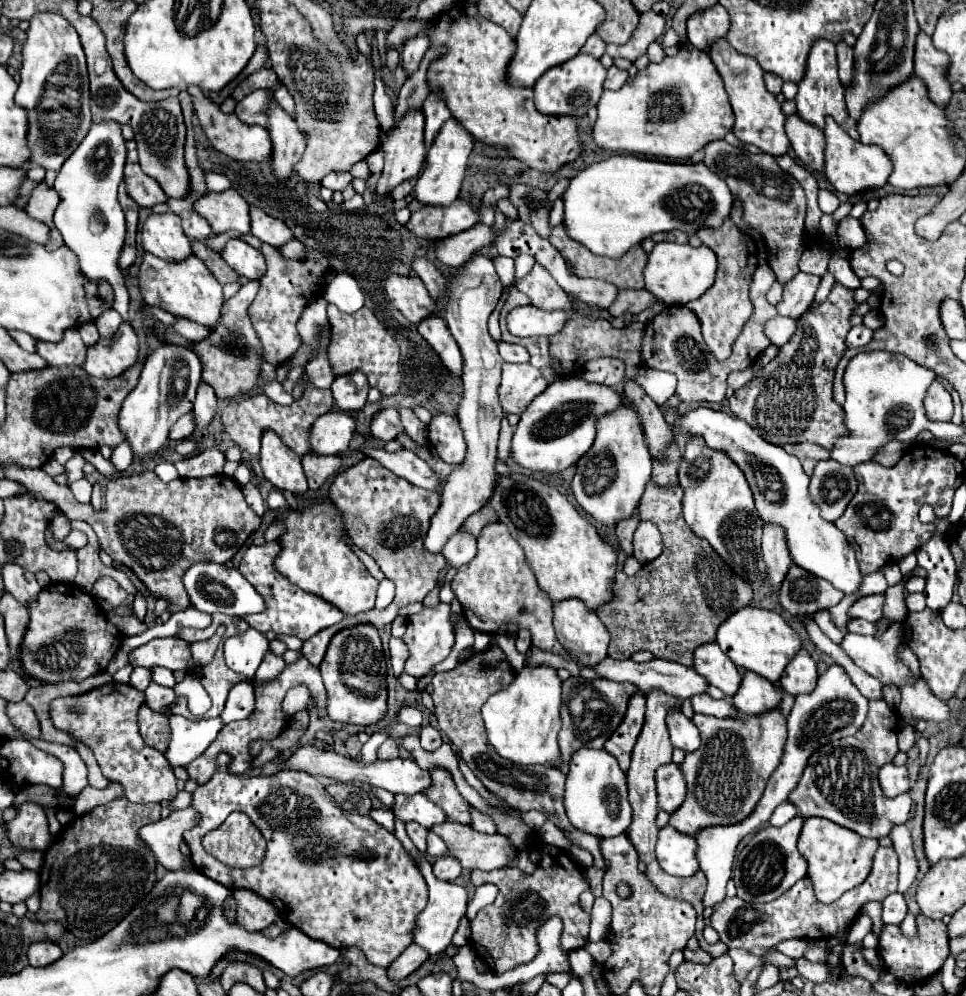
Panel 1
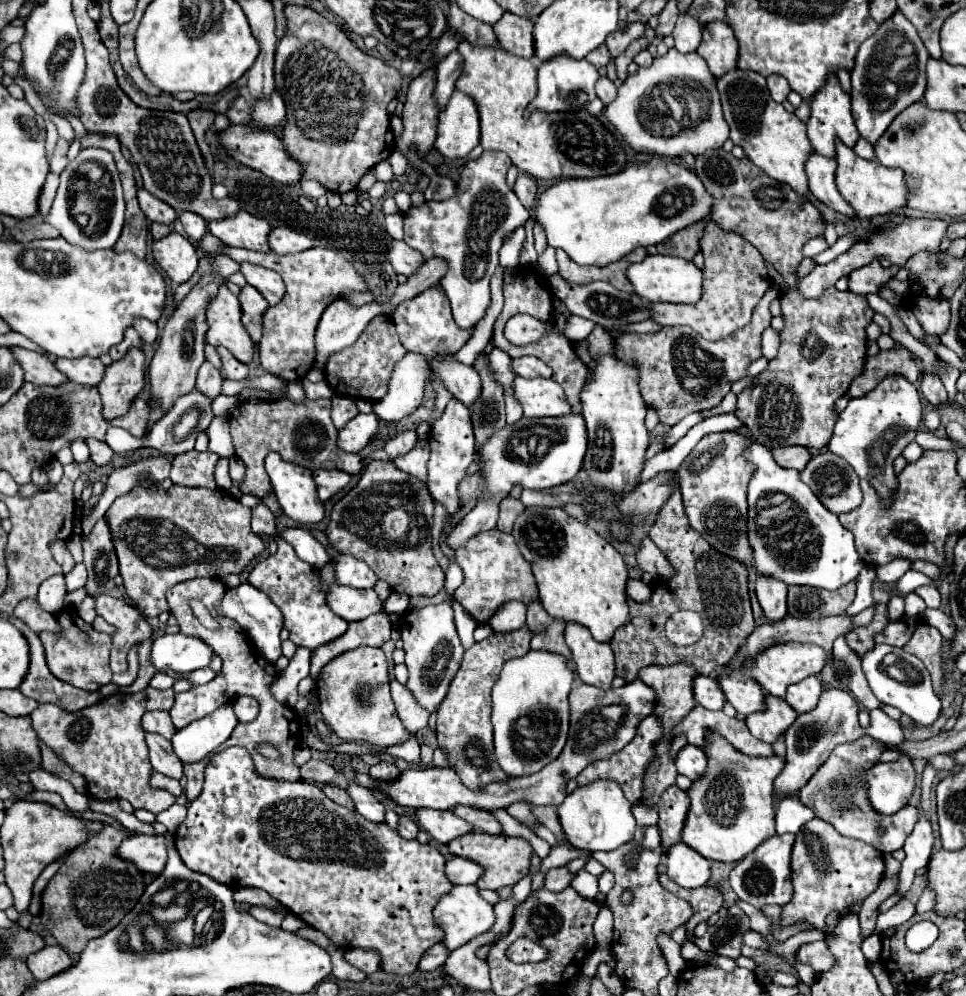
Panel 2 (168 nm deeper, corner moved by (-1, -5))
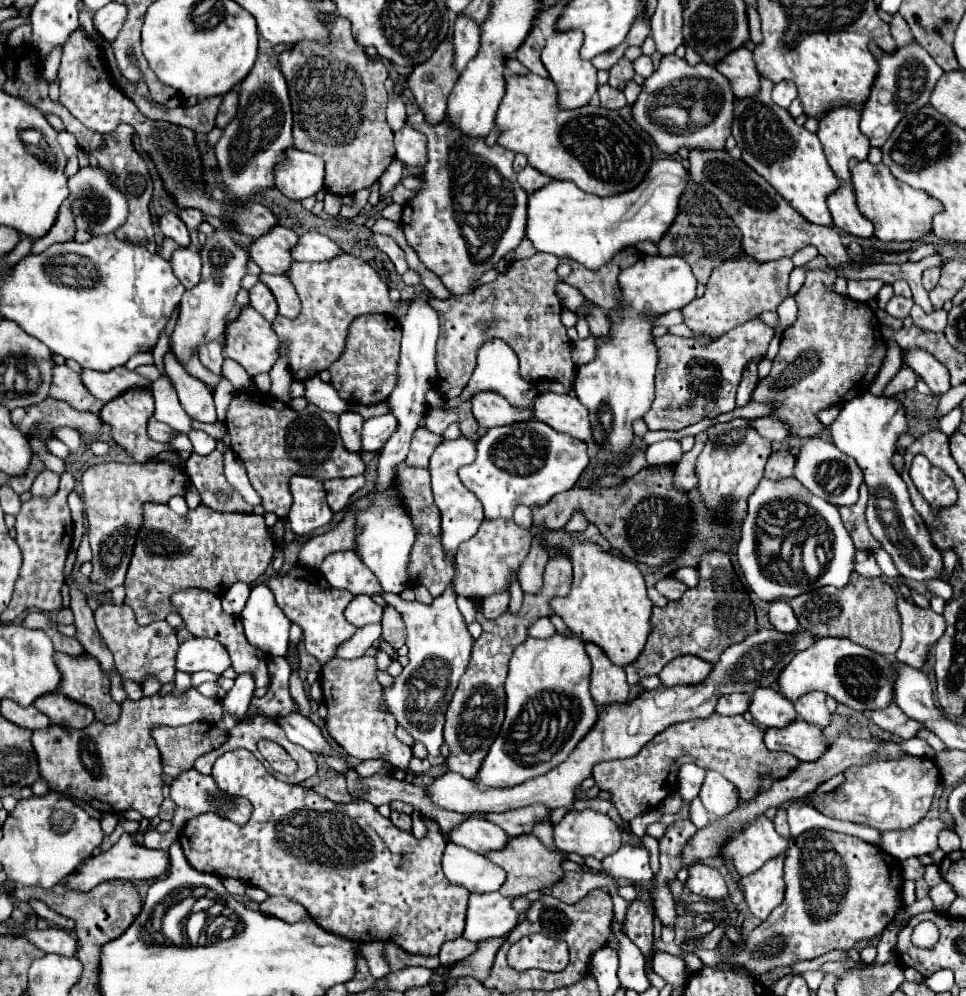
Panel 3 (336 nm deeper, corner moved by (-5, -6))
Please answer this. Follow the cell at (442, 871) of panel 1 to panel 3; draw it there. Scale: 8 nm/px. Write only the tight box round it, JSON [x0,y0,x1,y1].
[443,843,505,893]

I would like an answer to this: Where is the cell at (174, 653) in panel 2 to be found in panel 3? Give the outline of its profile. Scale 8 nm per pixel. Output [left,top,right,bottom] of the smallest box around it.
[175,639,231,675]

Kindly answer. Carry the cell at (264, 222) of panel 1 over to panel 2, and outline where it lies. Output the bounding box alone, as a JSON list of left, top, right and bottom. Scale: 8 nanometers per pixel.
[269,228,313,254]

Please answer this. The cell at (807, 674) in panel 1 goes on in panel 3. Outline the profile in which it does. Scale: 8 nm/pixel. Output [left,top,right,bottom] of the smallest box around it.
[793,691,831,727]

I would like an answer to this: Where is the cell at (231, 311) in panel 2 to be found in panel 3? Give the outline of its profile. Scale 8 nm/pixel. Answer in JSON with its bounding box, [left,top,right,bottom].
[223,307,279,377]

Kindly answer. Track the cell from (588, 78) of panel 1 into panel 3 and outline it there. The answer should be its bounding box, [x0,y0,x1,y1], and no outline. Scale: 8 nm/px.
[543,31,597,109]

